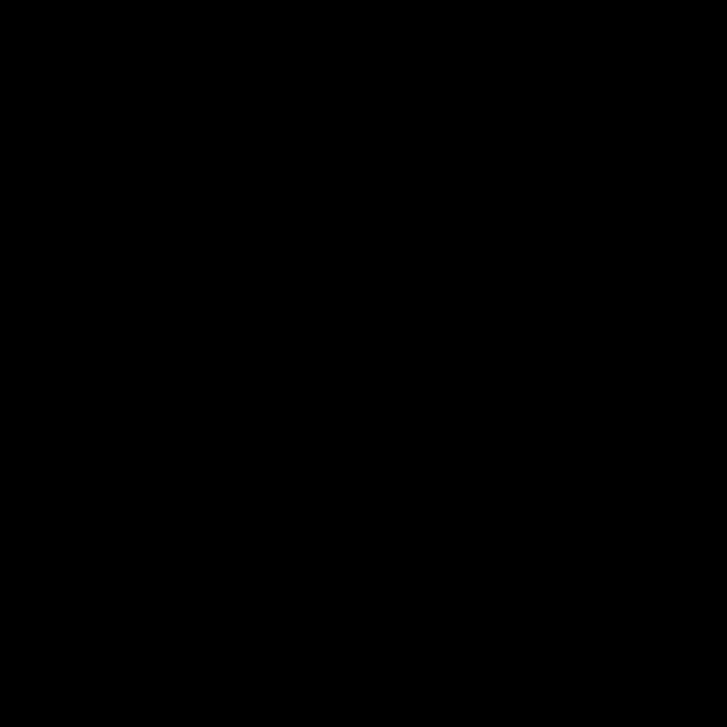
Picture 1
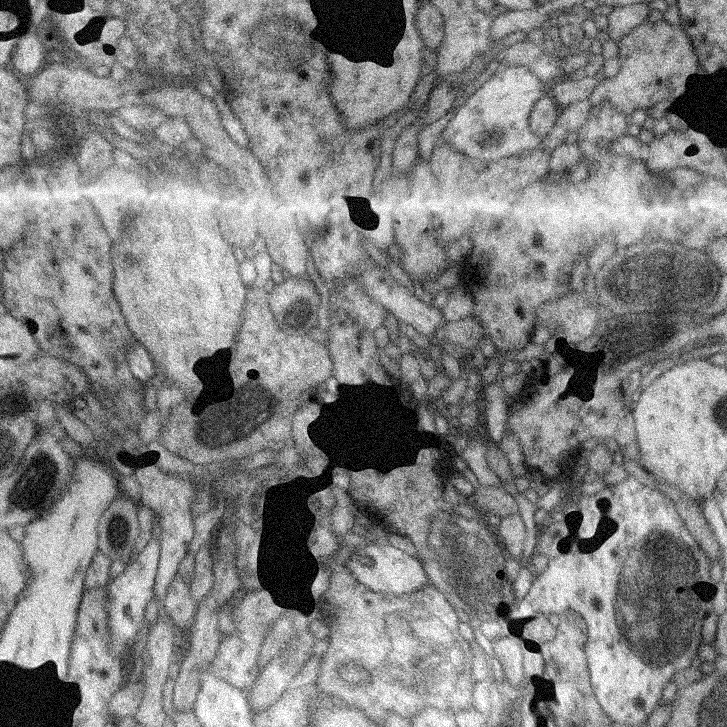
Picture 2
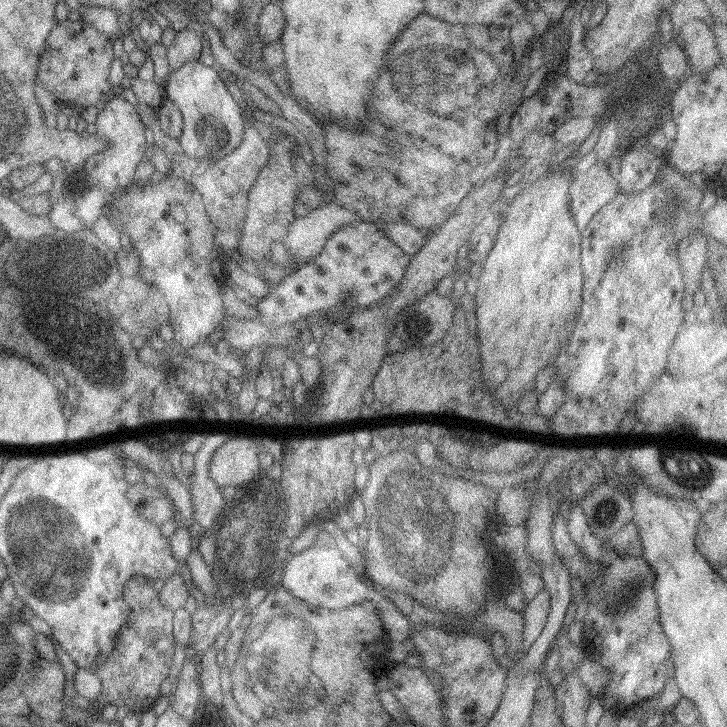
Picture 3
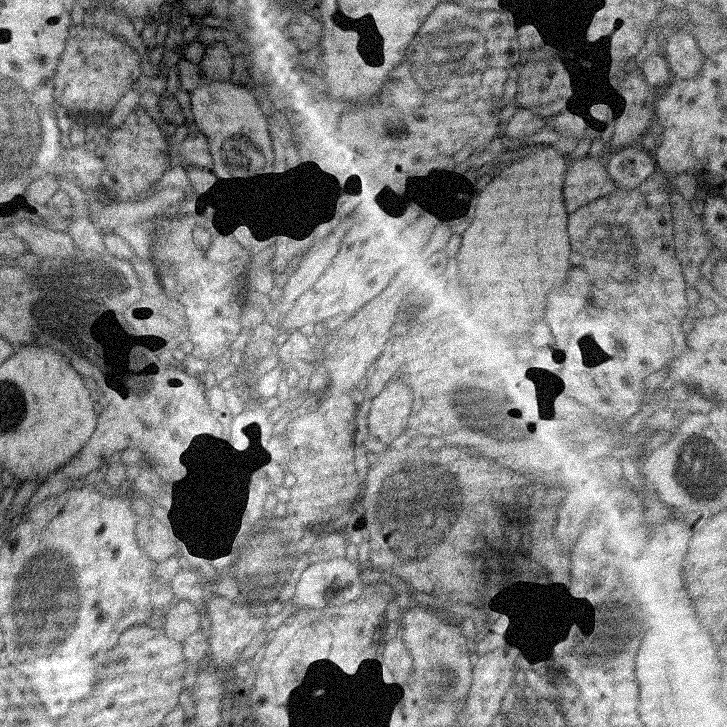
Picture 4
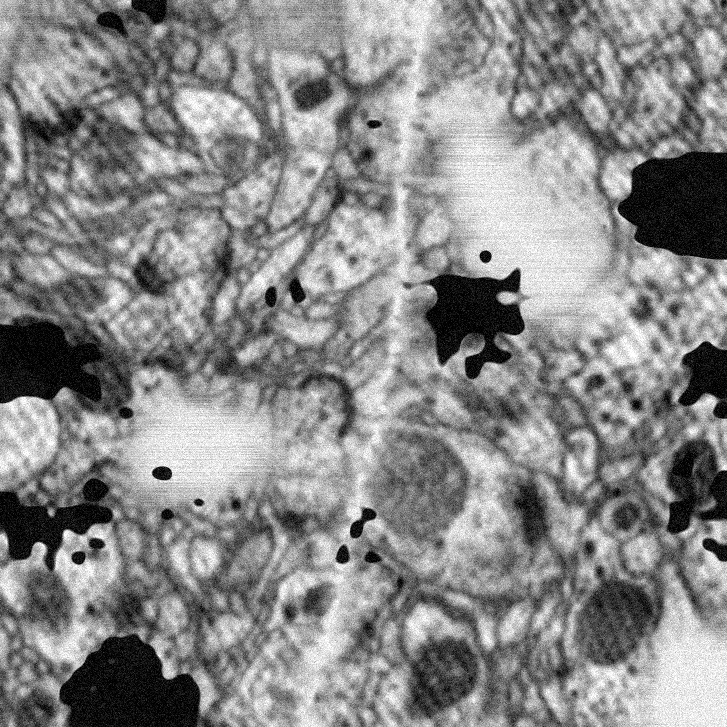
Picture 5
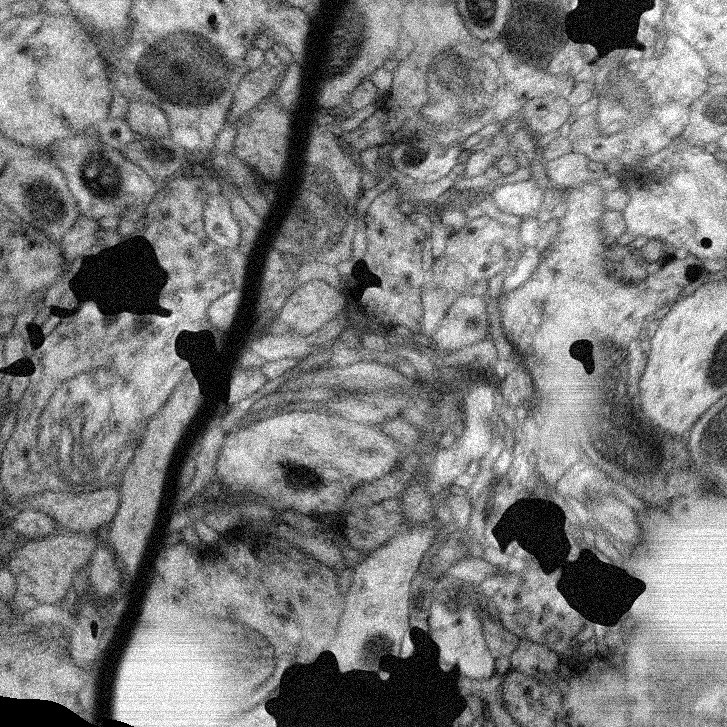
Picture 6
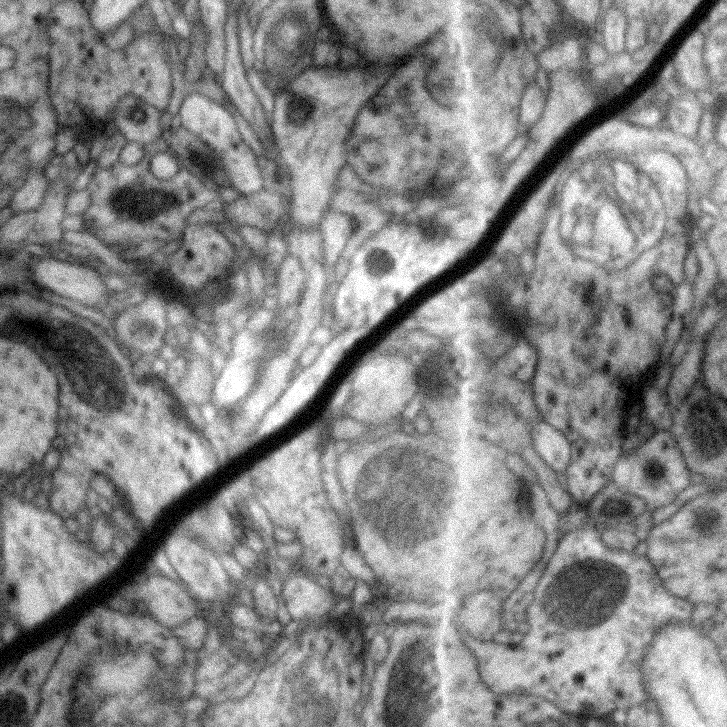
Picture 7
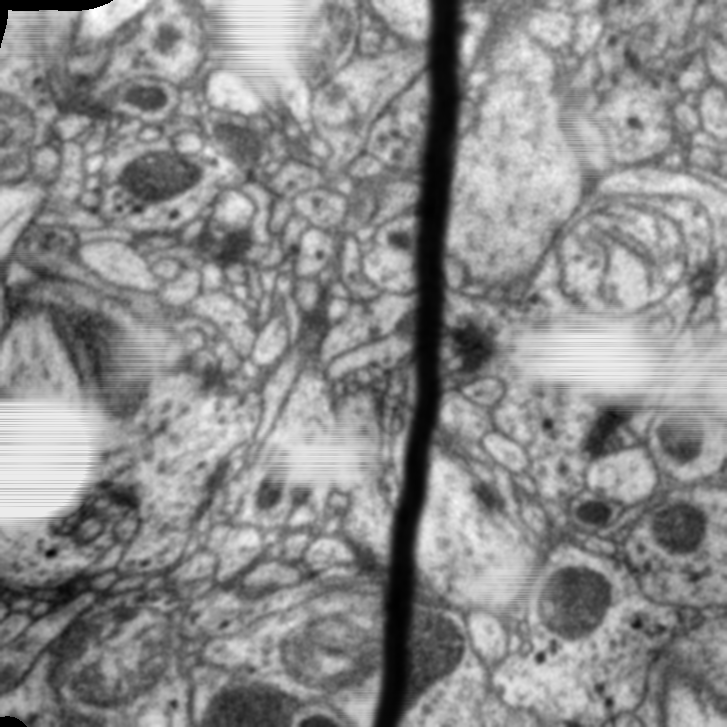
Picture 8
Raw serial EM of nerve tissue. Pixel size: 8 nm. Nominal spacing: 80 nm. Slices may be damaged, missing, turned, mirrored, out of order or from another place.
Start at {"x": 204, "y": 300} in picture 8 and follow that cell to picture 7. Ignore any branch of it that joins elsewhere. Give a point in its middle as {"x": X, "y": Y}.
{"x": 197, "y": 390}

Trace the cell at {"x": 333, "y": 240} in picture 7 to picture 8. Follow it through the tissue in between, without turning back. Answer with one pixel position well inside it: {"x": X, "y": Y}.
{"x": 362, "y": 290}

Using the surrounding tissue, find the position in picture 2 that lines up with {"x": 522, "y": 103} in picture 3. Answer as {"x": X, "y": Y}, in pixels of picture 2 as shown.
{"x": 194, "y": 76}

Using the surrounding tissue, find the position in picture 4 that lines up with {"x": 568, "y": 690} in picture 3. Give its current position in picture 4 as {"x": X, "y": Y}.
{"x": 536, "y": 706}

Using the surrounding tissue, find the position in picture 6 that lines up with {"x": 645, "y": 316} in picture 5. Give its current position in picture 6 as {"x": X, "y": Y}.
{"x": 133, "y": 350}

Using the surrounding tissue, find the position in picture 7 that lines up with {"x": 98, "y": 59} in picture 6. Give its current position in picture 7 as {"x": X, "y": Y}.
{"x": 665, "y": 579}

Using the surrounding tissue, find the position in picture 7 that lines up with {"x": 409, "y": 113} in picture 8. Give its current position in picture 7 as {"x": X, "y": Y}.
{"x": 384, "y": 121}

